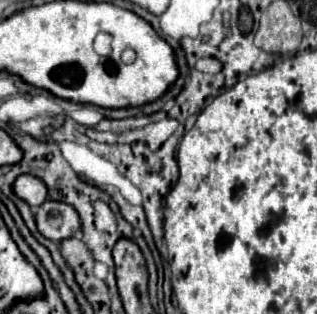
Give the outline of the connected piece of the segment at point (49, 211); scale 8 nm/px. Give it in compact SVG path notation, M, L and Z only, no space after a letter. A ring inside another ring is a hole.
M45 200L35 212L35 220L39 232L53 242L67 240L81 230L81 220L77 210L65 202Z

